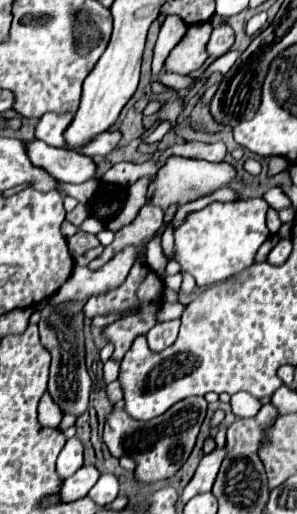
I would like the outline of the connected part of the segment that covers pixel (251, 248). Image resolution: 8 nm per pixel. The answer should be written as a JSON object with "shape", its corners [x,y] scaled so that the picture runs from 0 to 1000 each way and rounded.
{"shape":[[[825,387],[764,395],[717,391],[677,411],[643,411],[623,430],[582,446],[582,504],[609,516],[616,527],[657,539],[670,558],[704,558],[771,543],[791,531],[811,531],[852,512],[872,481],[912,457],[892,438],[899,407],[906,399],[892,387]]]}

